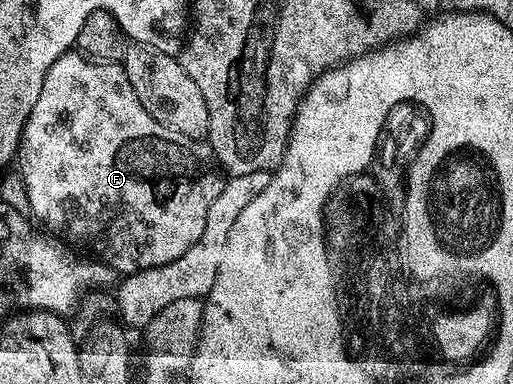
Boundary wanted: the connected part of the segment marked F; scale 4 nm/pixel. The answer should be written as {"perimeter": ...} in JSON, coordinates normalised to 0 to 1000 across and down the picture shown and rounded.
{"perimeter":[[[135,135],[113,146],[113,156],[97,167],[97,188],[90,188],[90,208],[82,208],[82,240],[43,333],[35,448],[51,479],[51,510],[58,510],[60,565],[88,602],[99,604],[135,643],[170,656],[185,680],[203,685],[212,706],[226,711],[228,703],[228,716],[248,719],[347,677],[347,667],[355,667],[355,656],[363,656],[363,646],[370,646],[386,625],[386,615],[394,615],[394,594],[402,594],[402,552],[409,552],[409,531],[417,531],[417,510],[425,510],[425,500],[437,487],[439,466],[429,464],[433,443],[419,409],[390,380],[396,378],[384,375],[372,359],[357,359],[351,349],[331,344],[331,333],[308,323],[308,313],[300,313],[300,302],[292,302],[285,281],[277,281],[277,260],[269,260],[269,240],[253,229],[253,208],[240,169],[191,161],[154,135]]]}

